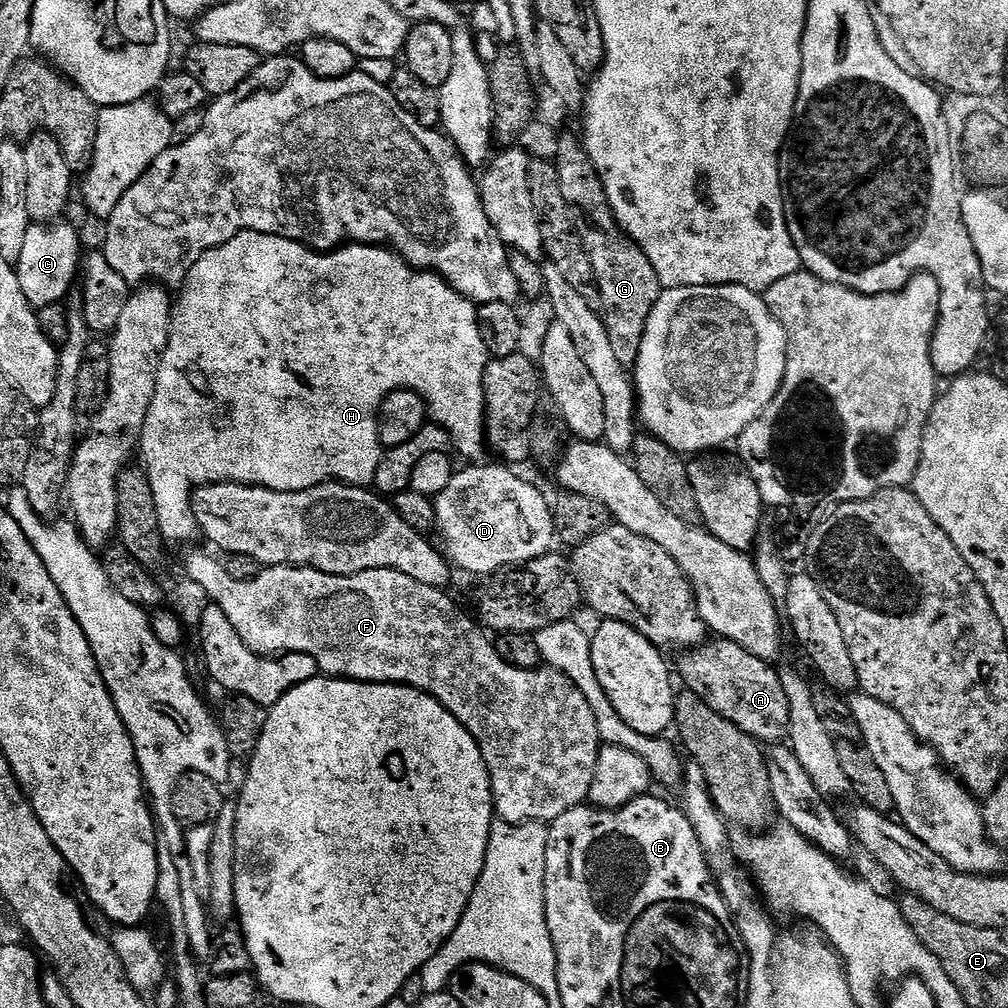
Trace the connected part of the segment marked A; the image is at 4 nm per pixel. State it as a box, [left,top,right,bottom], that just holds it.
[680,638,790,744]

